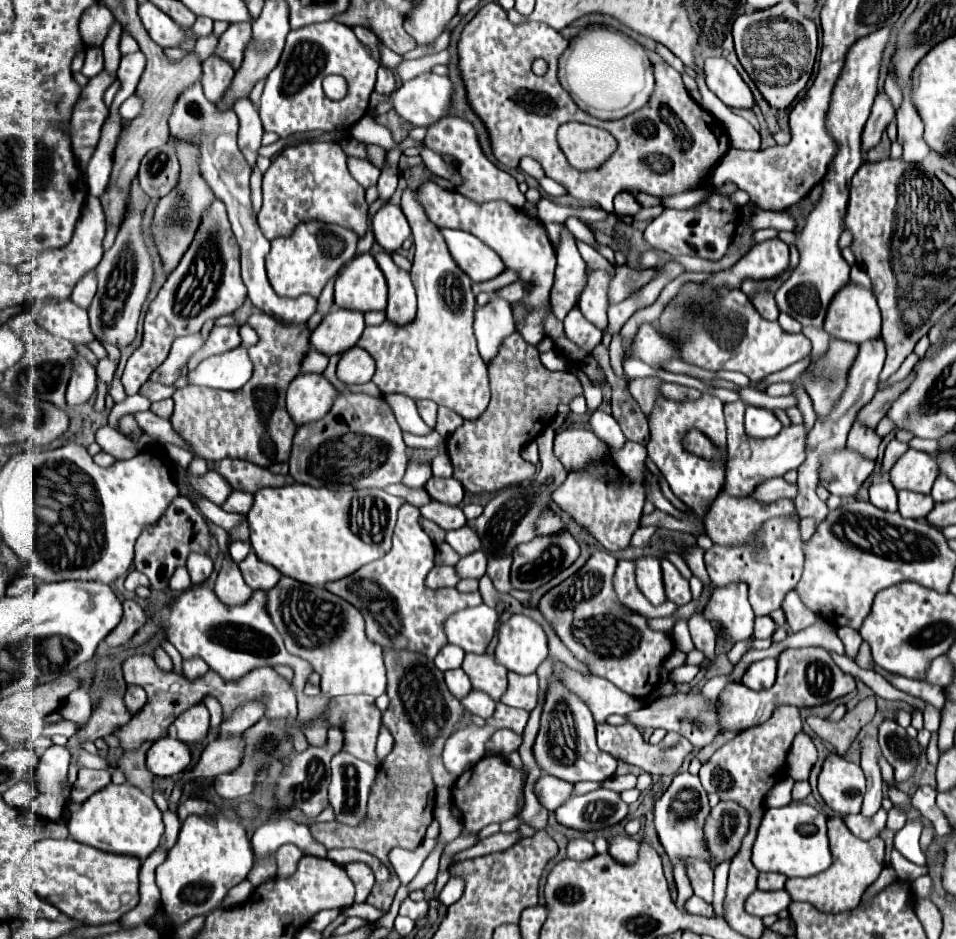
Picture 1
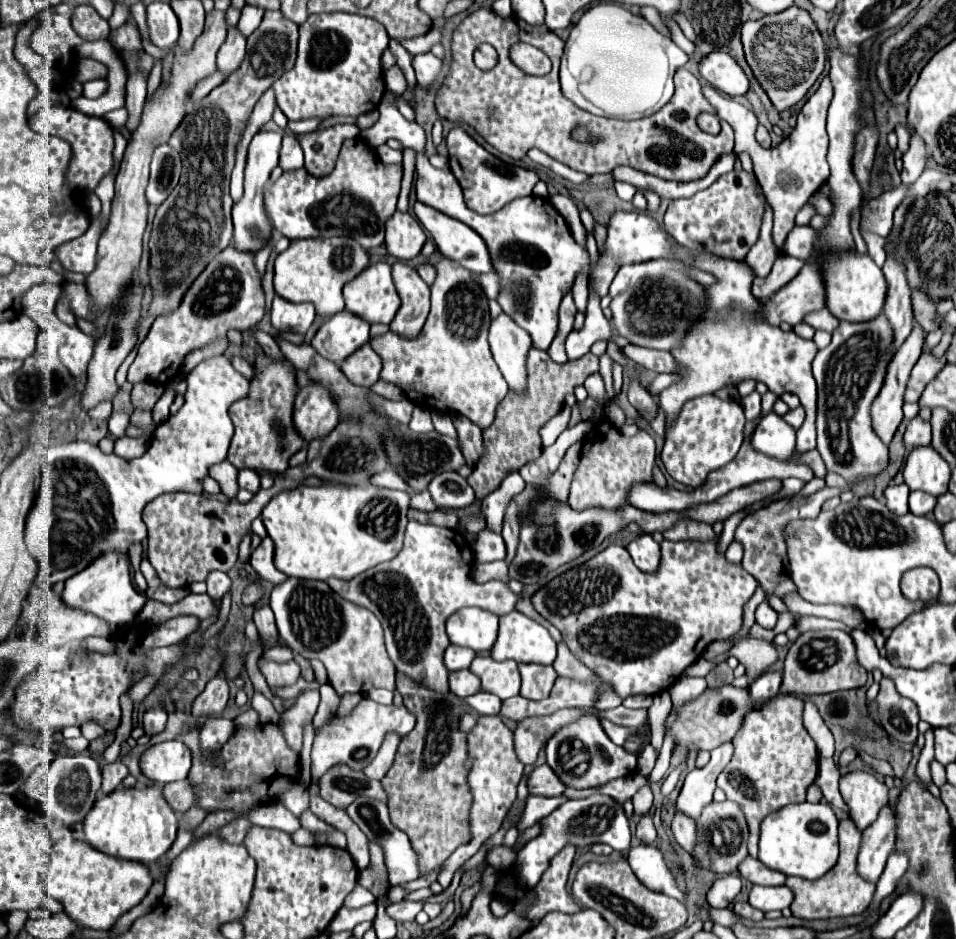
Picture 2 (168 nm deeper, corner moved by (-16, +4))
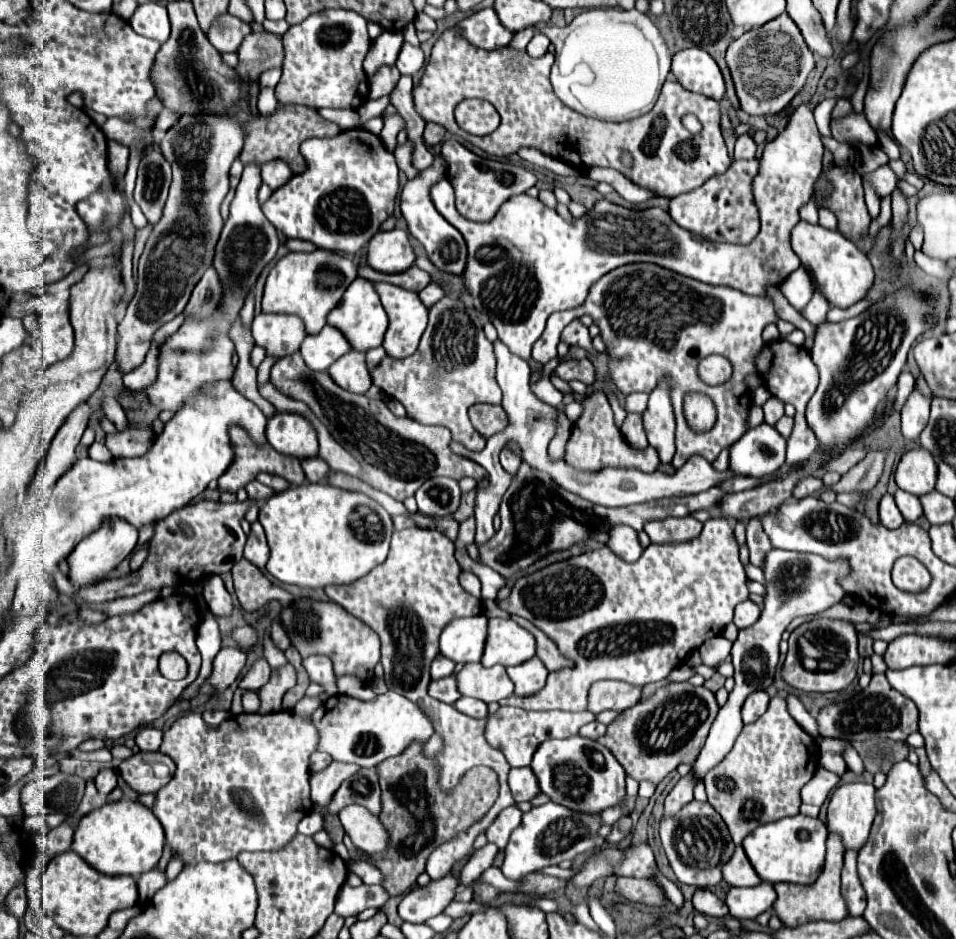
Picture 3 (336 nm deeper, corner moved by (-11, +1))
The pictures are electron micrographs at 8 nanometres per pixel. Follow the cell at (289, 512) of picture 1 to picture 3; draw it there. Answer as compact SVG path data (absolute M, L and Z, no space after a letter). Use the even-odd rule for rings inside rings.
M301 484L273 494L259 510L259 522L265 528L269 544L267 572L283 584L299 588L325 588L331 584L351 584L383 564L389 552L393 522L387 510L361 492L349 492L331 484Z

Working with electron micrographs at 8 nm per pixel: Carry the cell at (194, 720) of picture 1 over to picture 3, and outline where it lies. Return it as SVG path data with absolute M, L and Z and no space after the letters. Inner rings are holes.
M237 646L221 648L213 662L213 674L207 682L213 684L217 688L217 692L223 692L237 680L239 672L245 666L245 660L247 660L247 654L241 648L237 648Z

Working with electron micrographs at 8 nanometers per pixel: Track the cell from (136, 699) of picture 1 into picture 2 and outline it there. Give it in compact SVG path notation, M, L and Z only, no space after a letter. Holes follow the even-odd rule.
M150 707L146 713L144 713L144 729L146 729L146 735L154 735L154 733L160 733L164 731L166 727L166 717L168 713L162 709L162 707Z

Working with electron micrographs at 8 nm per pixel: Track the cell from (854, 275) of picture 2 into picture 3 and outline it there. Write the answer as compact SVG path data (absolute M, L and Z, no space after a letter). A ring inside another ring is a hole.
M801 220L791 232L793 252L801 258L801 264L811 270L815 278L815 288L837 308L849 308L855 302L863 300L867 290L873 284L873 266L851 240L845 240L837 230L825 230L823 226L813 226Z

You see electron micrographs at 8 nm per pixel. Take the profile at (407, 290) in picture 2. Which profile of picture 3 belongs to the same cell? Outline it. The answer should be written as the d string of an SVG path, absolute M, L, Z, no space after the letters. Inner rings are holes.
M379 282L373 286L375 292L379 294L381 298L381 304L389 316L389 328L387 328L387 334L385 334L385 340L383 340L383 348L387 350L387 354L391 358L407 358L411 356L417 346L419 346L419 338L427 326L427 308L425 304L419 300L419 294L417 292L409 292L401 286L395 286L395 284L387 284L387 282Z

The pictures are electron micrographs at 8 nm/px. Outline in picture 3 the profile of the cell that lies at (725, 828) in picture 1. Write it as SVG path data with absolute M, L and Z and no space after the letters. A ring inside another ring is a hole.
M691 800L675 816L663 816L659 834L661 834L661 842L669 858L669 864L681 884L709 888L721 882L721 868L731 858L735 844L721 816L711 808L709 802Z

